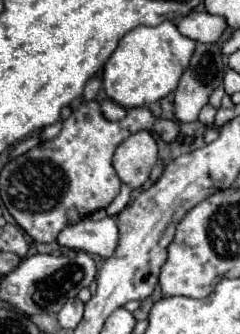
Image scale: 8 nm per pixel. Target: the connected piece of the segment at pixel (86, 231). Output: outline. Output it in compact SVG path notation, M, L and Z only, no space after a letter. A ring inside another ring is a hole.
M112 217L100 221L82 219L60 231L58 243L74 251L86 251L100 257L110 257L118 245L118 227Z

